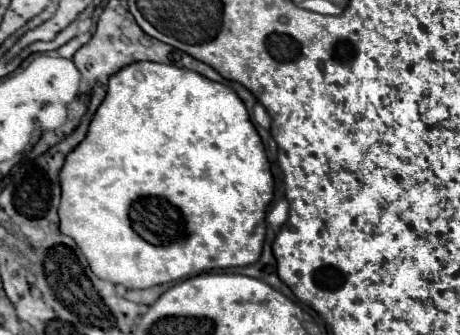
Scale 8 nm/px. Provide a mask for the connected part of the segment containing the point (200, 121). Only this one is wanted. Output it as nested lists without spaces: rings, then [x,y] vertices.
[[[135,62],[121,68],[117,74],[109,78],[107,96],[101,102],[97,114],[93,116],[85,140],[65,158],[65,164],[59,172],[59,184],[61,184],[61,204],[59,204],[61,232],[77,242],[79,250],[85,254],[89,268],[97,278],[121,284],[125,288],[151,288],[157,284],[185,280],[209,270],[235,268],[257,262],[265,240],[265,212],[273,198],[271,166],[261,136],[257,134],[253,122],[249,120],[247,108],[241,102],[241,98],[221,82],[213,82],[193,70],[167,66],[159,62]]]

